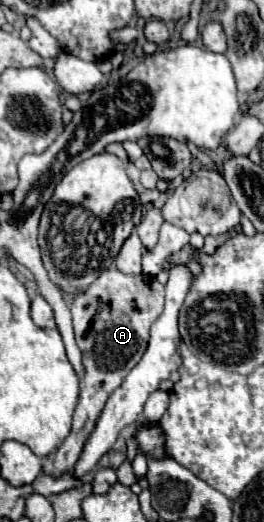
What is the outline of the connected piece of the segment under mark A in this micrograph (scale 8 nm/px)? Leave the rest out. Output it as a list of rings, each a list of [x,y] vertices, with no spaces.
[[[109,268],[103,270],[99,278],[85,292],[79,292],[73,298],[71,302],[73,328],[75,328],[77,346],[83,352],[85,376],[79,402],[73,414],[71,434],[53,454],[51,474],[57,476],[61,472],[71,472],[75,468],[107,398],[145,354],[149,342],[149,328],[155,322],[155,318],[163,312],[163,296],[165,296],[163,284],[157,282],[155,278],[145,274],[131,276],[119,272],[117,268]]]

